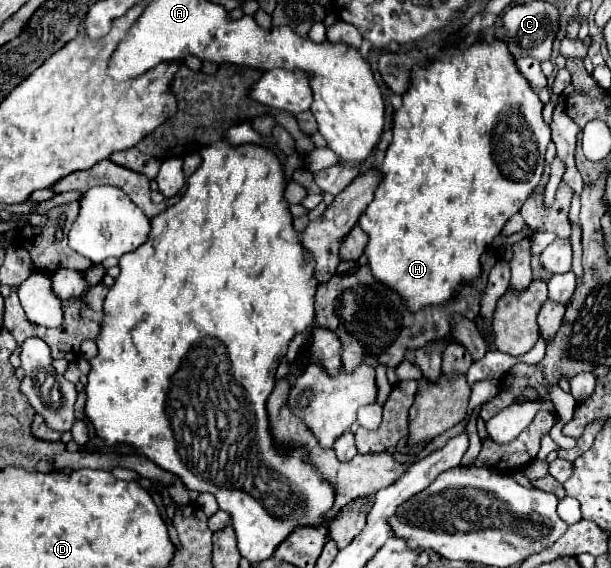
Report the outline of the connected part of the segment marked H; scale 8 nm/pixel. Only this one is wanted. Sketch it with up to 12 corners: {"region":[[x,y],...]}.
{"region":[[500,40],[414,66],[358,218],[412,314],[482,274],[550,128]]}

